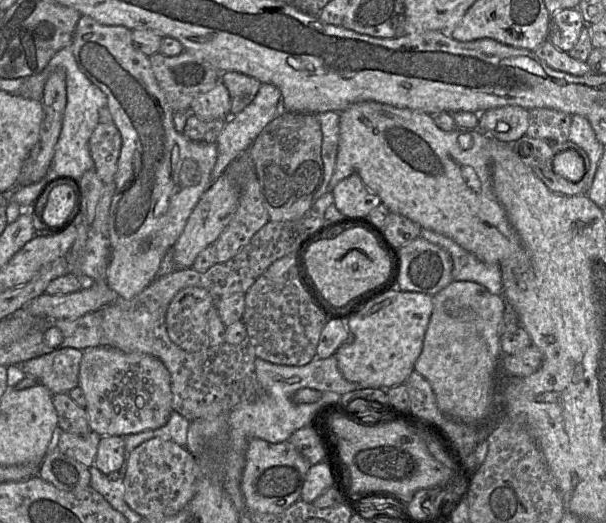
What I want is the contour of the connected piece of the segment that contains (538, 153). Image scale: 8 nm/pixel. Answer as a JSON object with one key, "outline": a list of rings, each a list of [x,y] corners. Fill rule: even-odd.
{"outline":[[[524,135],[509,144],[521,161],[531,168],[549,190],[567,196],[587,195],[588,190],[584,190],[583,177],[579,181],[571,182],[555,174],[552,169],[552,161],[557,153],[578,149],[574,143],[534,139]]]}

